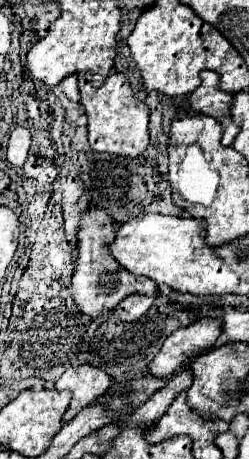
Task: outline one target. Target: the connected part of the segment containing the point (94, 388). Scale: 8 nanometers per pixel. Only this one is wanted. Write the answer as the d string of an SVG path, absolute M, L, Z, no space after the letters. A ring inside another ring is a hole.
M80 365L64 371L62 377L56 381L56 387L72 391L72 401L64 413L66 423L74 419L84 407L88 407L92 401L96 401L106 393L106 389L110 387L110 377L98 367Z

